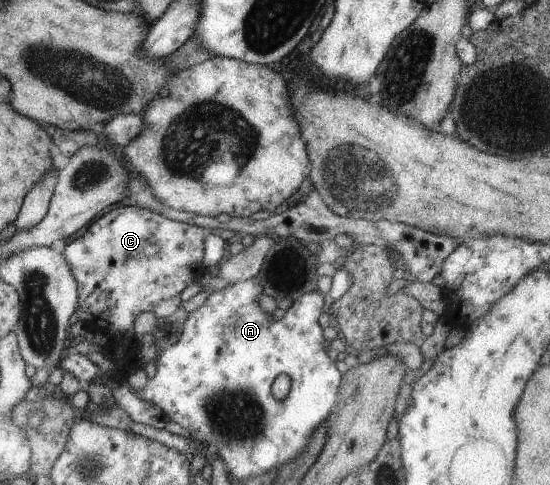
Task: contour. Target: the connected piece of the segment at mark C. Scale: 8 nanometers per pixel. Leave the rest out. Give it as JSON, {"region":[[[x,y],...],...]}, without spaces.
{"region":[[[122,206],[96,218],[83,235],[79,235],[66,246],[60,246],[79,285],[77,317],[84,321],[88,330],[103,331],[106,334],[109,341],[101,349],[105,357],[117,360],[112,348],[113,337],[119,339],[119,335],[133,330],[133,323],[141,313],[154,311],[160,301],[180,295],[187,289],[187,285],[202,279],[206,274],[203,267],[204,241],[210,233],[209,228],[173,221],[149,209]]]}

